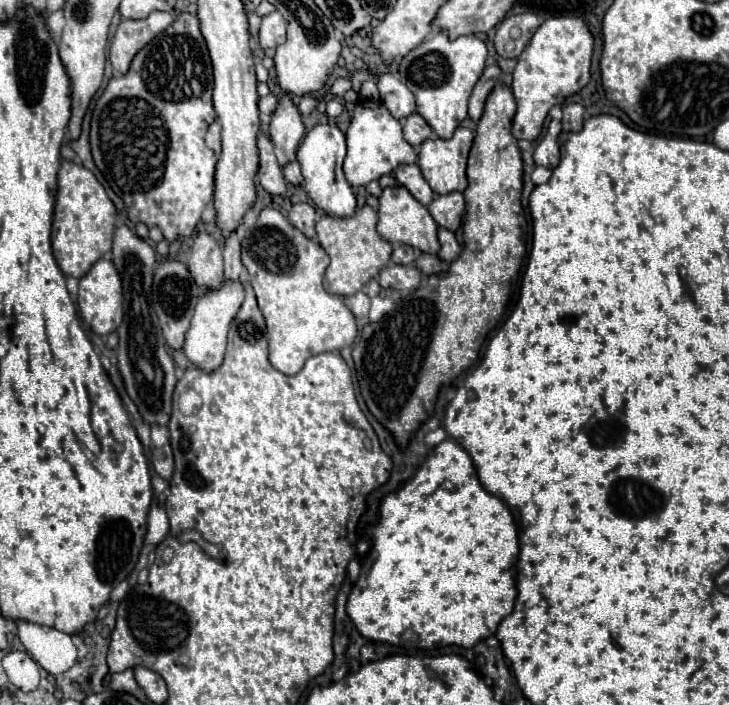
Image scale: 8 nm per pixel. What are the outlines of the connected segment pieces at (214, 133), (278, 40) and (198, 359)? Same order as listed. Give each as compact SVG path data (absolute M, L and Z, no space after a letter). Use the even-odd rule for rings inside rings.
M214 122L214 124L208 128L206 146L208 146L216 156L220 156L220 124L218 124L218 122Z
M272 12L262 18L260 24L260 46L266 48L276 48L284 44L286 40L286 20L280 16L280 12Z
M224 280L224 284L218 290L204 290L198 298L190 328L186 332L184 338L184 346L182 350L186 352L188 360L196 366L200 366L206 372L216 370L222 364L224 358L224 350L226 350L226 334L228 334L228 326L234 320L236 312L240 310L244 300L244 284L242 282L234 282L234 280Z

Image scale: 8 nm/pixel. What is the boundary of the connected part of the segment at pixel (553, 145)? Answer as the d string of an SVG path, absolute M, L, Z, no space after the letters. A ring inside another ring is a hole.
M552 120L548 126L546 136L542 138L542 142L538 144L536 152L534 152L534 162L538 166L546 166L546 168L556 168L560 162L560 148L558 148L558 134L560 134L562 126L560 120Z

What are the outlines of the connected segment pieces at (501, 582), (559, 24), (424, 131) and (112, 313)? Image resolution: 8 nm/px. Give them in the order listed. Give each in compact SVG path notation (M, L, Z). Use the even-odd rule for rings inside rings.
M446 438L442 444L438 444L430 452L430 456L424 460L424 464L406 482L402 482L394 492L390 492L382 500L378 512L380 512L378 524L370 524L368 528L364 528L364 534L370 540L370 552L366 554L366 558L362 562L360 578L354 584L354 588L352 588L350 596L348 596L348 604L346 604L346 614L354 622L356 630L370 642L372 640L374 642L388 642L388 644L394 644L394 646L400 646L400 648L406 648L406 650L412 650L412 648L418 650L418 644L420 648L424 649L437 646L452 646L452 644L464 646L464 648L472 648L476 642L480 642L480 640L484 640L488 636L494 636L500 620L504 620L504 616L508 616L512 612L514 600L516 600L514 564L516 564L516 558L518 558L518 554L516 554L518 528L514 524L514 518L512 518L508 506L500 498L488 494L482 488L468 452L456 440Z
M558 16L546 20L530 44L518 56L518 64L514 68L512 90L518 102L516 116L512 120L512 134L520 140L536 140L542 132L544 118L548 110L564 98L580 92L590 80L590 60L592 60L592 34L588 32L584 20L572 16Z
M412 114L404 120L404 140L410 146L420 146L424 140L432 136L432 128L420 114Z
M100 258L92 264L88 274L80 278L78 284L78 310L82 318L92 326L92 330L100 336L114 332L122 322L122 284L116 266L108 258Z

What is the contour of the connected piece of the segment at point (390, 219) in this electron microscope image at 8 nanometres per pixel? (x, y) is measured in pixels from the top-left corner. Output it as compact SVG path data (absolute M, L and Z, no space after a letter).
M394 186L394 188L384 188L380 196L380 208L378 208L378 232L382 238L390 242L402 242L412 248L418 248L426 254L438 254L440 242L436 238L436 222L430 216L428 208L420 204L404 186Z

